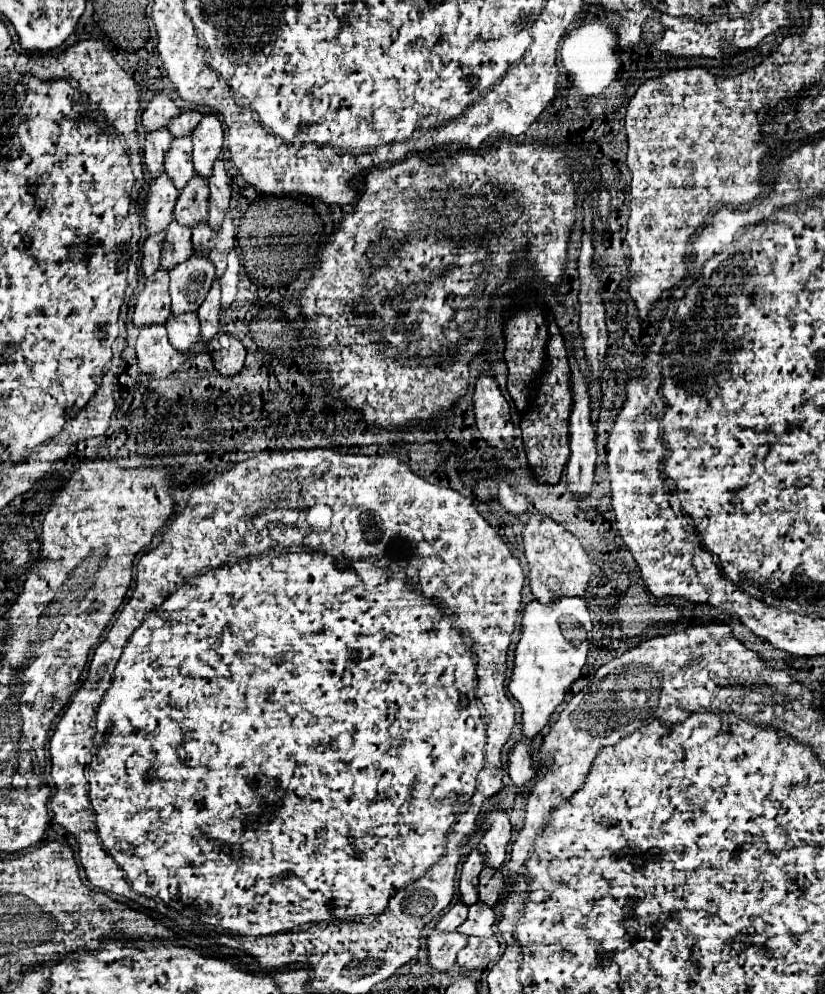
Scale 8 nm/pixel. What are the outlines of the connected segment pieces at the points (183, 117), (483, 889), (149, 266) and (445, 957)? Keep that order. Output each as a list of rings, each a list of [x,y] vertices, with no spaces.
[[[180,111],[168,125],[172,137],[180,137],[180,135],[190,135],[192,127],[198,125],[198,121],[202,119],[200,111]]]
[[[486,865],[480,873],[480,901],[488,903],[490,907],[498,905],[498,901],[502,899],[504,891],[508,885],[506,885],[506,879],[504,879],[504,873],[502,869],[492,869],[490,865]]]
[[[164,233],[148,235],[148,239],[142,245],[142,273],[150,277],[160,267],[160,249],[162,249]]]
[[[432,929],[430,935],[426,937],[430,965],[436,971],[448,971],[456,963],[456,953],[466,945],[466,939],[468,937],[458,931],[444,933],[444,931]]]

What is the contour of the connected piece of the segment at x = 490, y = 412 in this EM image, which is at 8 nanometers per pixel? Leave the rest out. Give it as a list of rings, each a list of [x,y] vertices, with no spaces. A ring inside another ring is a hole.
[[[478,375],[474,387],[474,415],[482,437],[498,449],[510,449],[514,427],[510,423],[510,407],[498,389],[494,375]]]

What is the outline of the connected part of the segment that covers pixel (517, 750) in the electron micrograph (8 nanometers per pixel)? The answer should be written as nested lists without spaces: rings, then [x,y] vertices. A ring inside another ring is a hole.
[[[558,597],[544,605],[532,599],[522,613],[522,633],[516,645],[514,669],[508,683],[510,693],[522,705],[522,741],[510,751],[510,779],[516,787],[522,787],[534,777],[532,759],[528,755],[528,743],[548,723],[554,709],[564,701],[570,685],[580,677],[580,669],[586,663],[588,631],[592,621],[586,601],[582,597]]]

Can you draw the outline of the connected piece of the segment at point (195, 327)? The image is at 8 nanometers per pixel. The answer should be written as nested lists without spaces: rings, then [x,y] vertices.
[[[180,313],[180,317],[170,315],[168,321],[164,323],[168,329],[170,343],[178,351],[188,351],[194,347],[198,335],[200,335],[200,323],[196,313]]]

